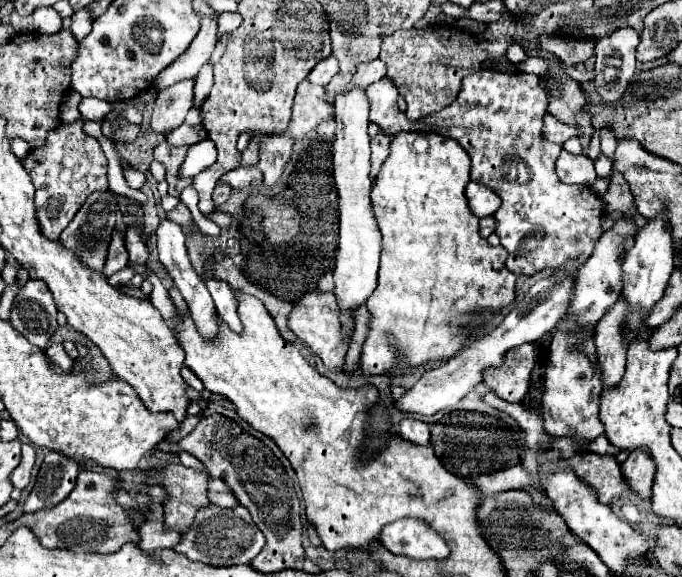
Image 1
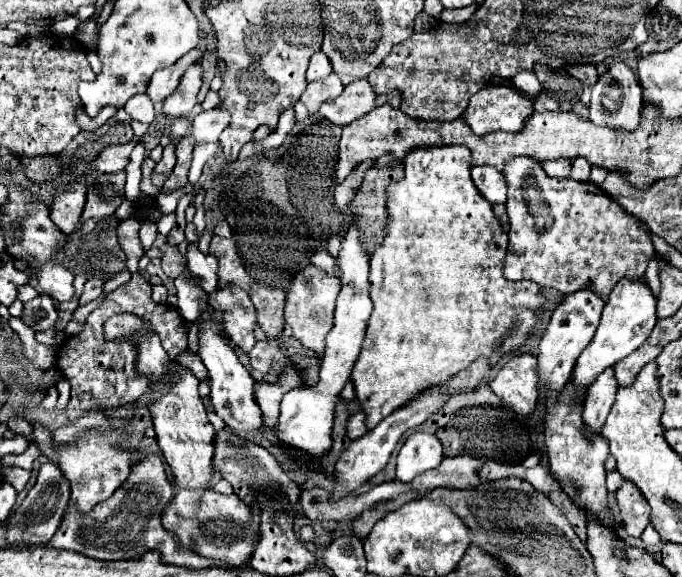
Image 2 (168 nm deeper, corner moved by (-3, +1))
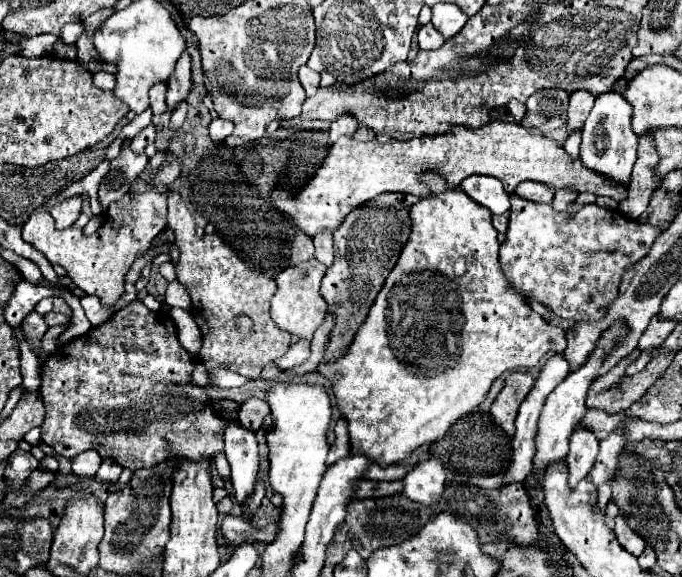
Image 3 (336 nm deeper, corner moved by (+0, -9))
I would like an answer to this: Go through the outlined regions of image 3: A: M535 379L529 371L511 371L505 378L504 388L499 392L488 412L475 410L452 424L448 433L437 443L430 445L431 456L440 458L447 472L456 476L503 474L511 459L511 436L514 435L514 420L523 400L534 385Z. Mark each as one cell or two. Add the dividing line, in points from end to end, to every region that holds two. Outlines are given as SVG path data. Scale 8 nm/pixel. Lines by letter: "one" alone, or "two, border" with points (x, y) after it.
A: two, border (490, 413), (493, 421), (510, 437)

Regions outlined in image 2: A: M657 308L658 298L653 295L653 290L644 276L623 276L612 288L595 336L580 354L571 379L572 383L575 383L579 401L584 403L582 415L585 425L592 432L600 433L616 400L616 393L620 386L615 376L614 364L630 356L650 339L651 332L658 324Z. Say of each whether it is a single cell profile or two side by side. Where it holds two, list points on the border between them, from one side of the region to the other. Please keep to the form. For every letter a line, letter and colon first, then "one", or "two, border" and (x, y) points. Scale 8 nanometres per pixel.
A: two, border (612, 366), (609, 365), (601, 371), (587, 386), (583, 401)

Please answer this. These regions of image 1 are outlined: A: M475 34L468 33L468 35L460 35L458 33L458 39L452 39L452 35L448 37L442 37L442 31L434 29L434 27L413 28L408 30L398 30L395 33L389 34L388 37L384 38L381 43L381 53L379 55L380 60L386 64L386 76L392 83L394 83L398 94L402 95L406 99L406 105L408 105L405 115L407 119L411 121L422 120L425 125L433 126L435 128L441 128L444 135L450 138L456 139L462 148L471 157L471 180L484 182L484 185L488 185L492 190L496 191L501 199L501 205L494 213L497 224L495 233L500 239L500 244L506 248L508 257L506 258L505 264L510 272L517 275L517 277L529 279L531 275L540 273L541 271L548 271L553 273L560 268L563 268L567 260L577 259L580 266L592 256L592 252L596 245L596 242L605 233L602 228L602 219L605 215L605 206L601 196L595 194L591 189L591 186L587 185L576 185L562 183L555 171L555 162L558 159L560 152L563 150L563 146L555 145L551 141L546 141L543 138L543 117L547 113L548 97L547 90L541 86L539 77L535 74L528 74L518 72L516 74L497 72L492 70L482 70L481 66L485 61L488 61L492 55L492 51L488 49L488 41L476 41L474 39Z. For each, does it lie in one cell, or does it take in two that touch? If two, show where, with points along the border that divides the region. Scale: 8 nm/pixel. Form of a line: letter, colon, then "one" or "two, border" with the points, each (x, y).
A: two, border (481, 69), (469, 73), (461, 81), (457, 97), (452, 102), (422, 119)

